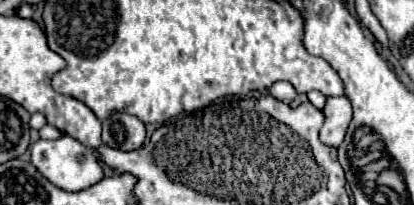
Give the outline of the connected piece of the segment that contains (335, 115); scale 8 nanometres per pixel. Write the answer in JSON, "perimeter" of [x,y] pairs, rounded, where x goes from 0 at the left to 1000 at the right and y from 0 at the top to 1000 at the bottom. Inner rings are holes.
{"perimeter":[[[833,463],[819,473],[819,483],[795,473],[790,512],[780,532],[780,561],[785,561],[785,600],[775,620],[775,659],[771,668],[775,668],[775,688],[785,707],[819,717],[829,668],[833,668],[833,649],[838,649],[848,561],[853,561],[843,483]]]}

